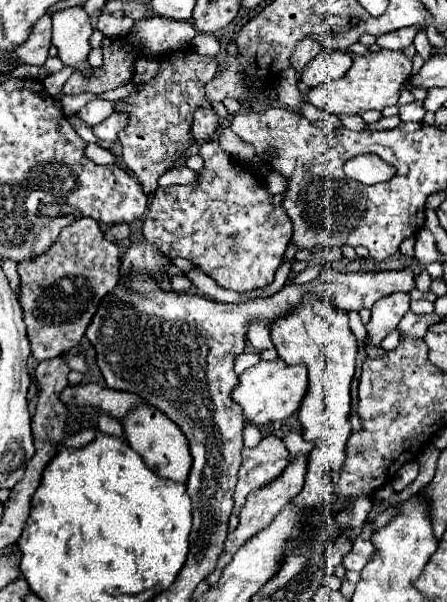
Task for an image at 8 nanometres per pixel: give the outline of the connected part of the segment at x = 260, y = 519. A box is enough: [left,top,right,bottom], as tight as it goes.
[207,433,313,585]

